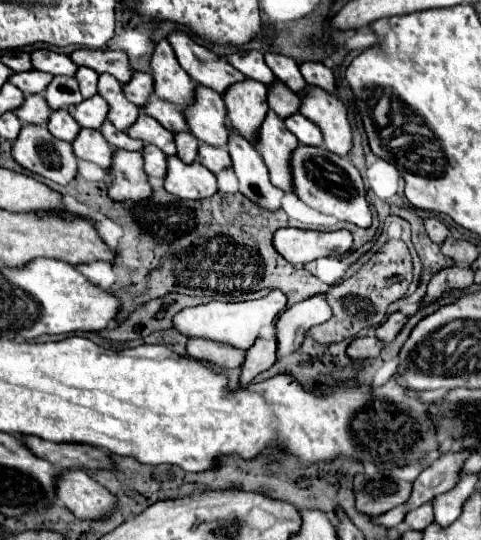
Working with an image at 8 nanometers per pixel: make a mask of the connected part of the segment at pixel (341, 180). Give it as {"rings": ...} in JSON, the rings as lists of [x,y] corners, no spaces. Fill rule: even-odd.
{"rings":[[[304,146],[292,150],[290,154],[290,170],[292,170],[292,186],[294,194],[310,208],[320,214],[334,216],[336,220],[352,222],[356,226],[368,228],[372,222],[370,208],[366,202],[364,182],[356,170],[356,166],[346,156],[334,156],[334,152],[326,152],[320,146]]]}

